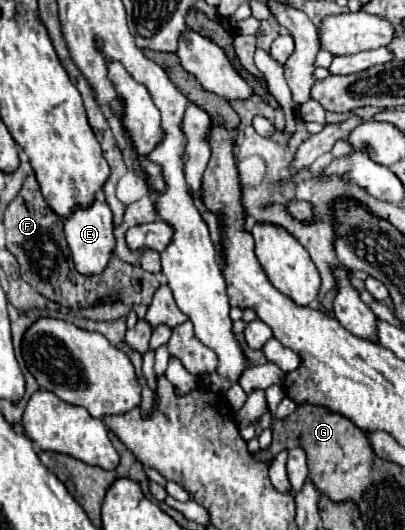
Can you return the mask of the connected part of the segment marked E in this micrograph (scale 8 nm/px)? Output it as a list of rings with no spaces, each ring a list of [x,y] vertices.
[[[94,199],[88,207],[76,207],[68,217],[64,217],[64,235],[74,257],[74,265],[82,275],[102,273],[110,259],[110,253],[114,251],[112,231],[114,231],[112,211],[108,203],[102,199]]]

